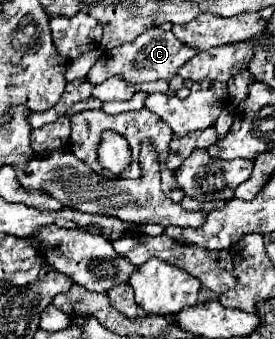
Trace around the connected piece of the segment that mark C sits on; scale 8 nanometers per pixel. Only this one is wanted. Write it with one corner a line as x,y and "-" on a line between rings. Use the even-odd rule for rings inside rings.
161,28
147,30
145,34
137,36
135,42
113,48
103,52
103,56
95,62
95,66
89,70
87,80
93,84
105,82
109,76
121,76
129,86
133,84
143,84
143,82
155,82
155,80
171,80
177,76
179,68
195,56
195,50
179,42
171,32
165,32

